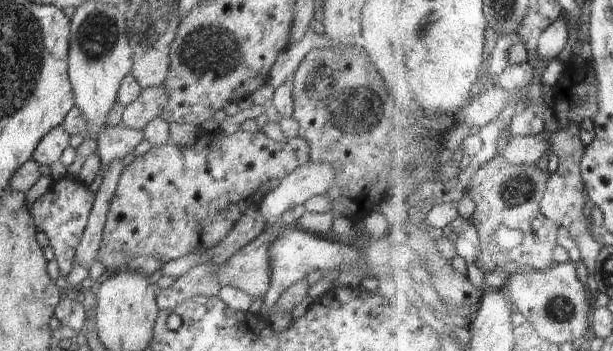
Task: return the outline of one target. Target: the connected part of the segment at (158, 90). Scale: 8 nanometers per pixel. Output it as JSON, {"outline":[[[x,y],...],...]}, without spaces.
{"outline":[[[164,84],[141,90],[135,102],[125,106],[122,122],[133,130],[144,130],[149,121],[161,116],[168,103],[168,94]]]}

